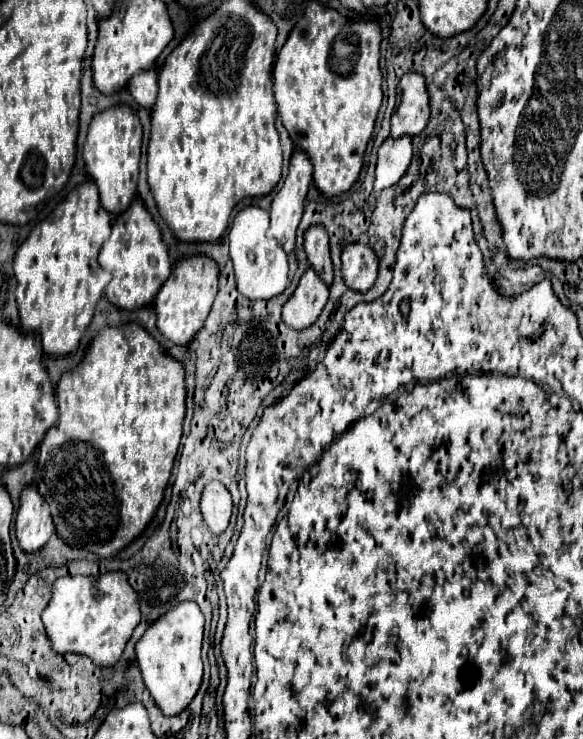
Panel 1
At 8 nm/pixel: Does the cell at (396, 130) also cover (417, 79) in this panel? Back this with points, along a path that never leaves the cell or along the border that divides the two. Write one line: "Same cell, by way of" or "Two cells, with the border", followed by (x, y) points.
Same cell, by way of (405, 125)

